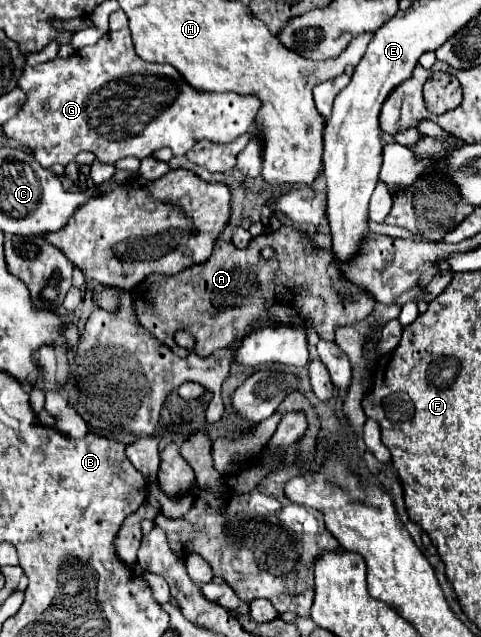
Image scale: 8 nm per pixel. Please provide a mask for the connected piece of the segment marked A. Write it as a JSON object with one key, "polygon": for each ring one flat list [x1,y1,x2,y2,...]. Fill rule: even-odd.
{"polygon":[[282,227,274,233,260,235,260,237,252,239,246,249,238,249,230,241,218,239,210,259,204,265,188,267,188,269,180,271,178,275,166,275,166,277,164,275,150,275,150,277,146,277,144,283,136,285,130,291,132,301,134,301,134,311,136,311,140,325,148,333,152,333,156,339,160,339,164,345,168,345,172,349,172,353,176,353,178,357,186,357,188,349,176,345,174,333,178,329,186,329,196,337,194,351,200,357,208,357,218,349,234,347,236,339,238,341,244,339,248,333,252,333,254,329,258,329,262,325,304,327,310,323,316,329,316,333,320,335,320,339,334,341,334,331,338,327,346,327,350,323,368,319,374,311,374,305,376,305,372,295,368,295,368,291,358,287,356,283,348,281,348,277,344,277,340,273,340,269,334,261,322,261,316,255,310,255,310,257,314,257,314,261,310,259,310,263,308,263,308,253,300,251,294,255,290,233,292,233,290,227],[264,247,276,249,276,255,272,261,262,259,260,251]]}

